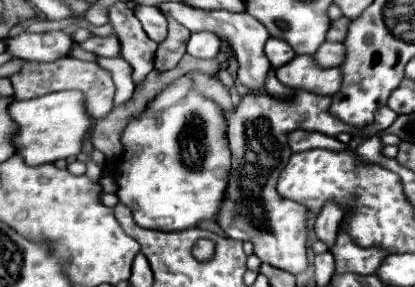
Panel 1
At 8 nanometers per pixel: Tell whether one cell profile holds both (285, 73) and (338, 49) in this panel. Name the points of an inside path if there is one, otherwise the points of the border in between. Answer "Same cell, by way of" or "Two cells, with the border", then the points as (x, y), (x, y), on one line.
Two cells, with the border (313, 55), (313, 57), (316, 59), (316, 62), (320, 66), (322, 66), (322, 68), (340, 67)

